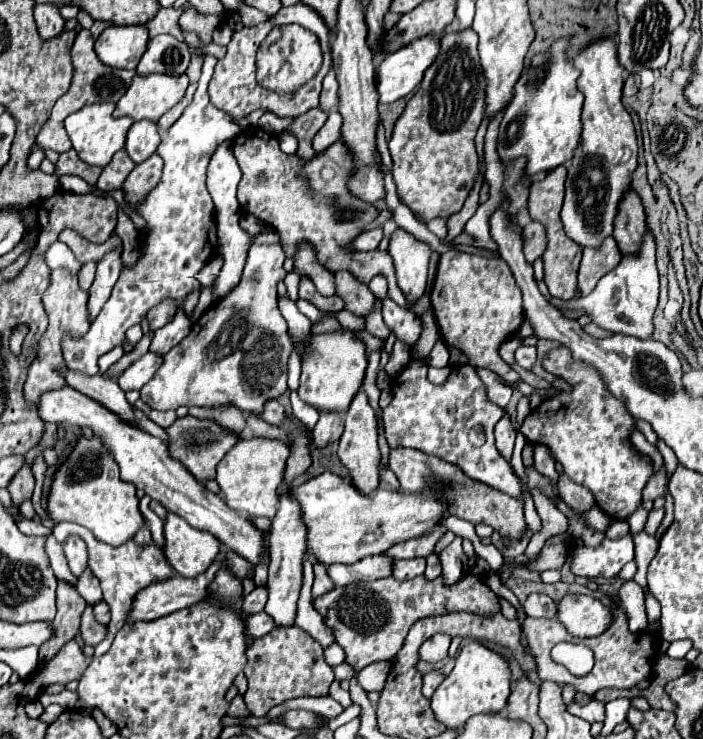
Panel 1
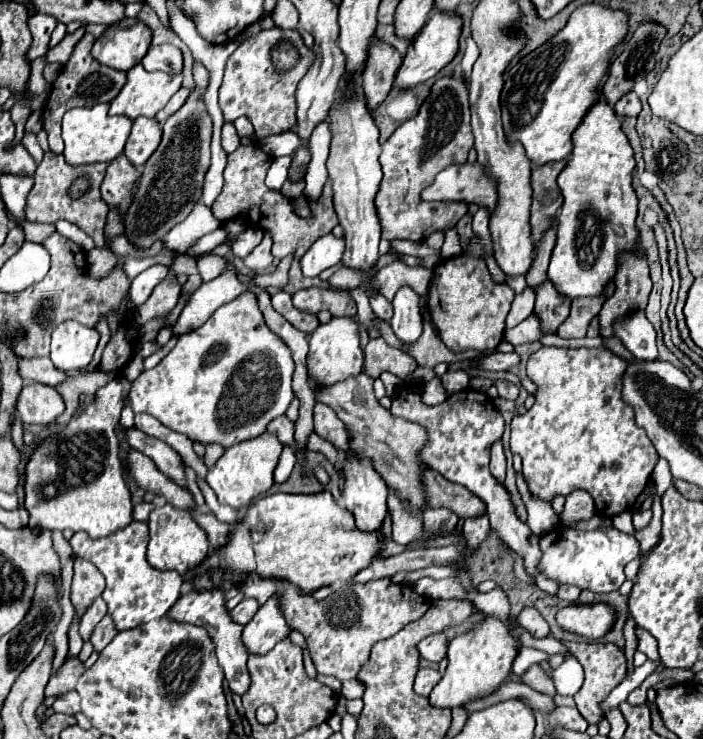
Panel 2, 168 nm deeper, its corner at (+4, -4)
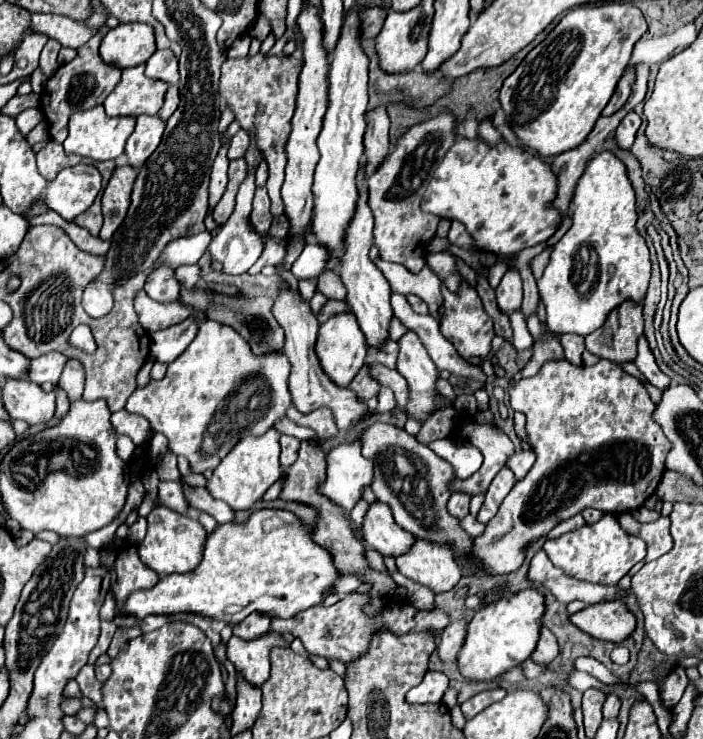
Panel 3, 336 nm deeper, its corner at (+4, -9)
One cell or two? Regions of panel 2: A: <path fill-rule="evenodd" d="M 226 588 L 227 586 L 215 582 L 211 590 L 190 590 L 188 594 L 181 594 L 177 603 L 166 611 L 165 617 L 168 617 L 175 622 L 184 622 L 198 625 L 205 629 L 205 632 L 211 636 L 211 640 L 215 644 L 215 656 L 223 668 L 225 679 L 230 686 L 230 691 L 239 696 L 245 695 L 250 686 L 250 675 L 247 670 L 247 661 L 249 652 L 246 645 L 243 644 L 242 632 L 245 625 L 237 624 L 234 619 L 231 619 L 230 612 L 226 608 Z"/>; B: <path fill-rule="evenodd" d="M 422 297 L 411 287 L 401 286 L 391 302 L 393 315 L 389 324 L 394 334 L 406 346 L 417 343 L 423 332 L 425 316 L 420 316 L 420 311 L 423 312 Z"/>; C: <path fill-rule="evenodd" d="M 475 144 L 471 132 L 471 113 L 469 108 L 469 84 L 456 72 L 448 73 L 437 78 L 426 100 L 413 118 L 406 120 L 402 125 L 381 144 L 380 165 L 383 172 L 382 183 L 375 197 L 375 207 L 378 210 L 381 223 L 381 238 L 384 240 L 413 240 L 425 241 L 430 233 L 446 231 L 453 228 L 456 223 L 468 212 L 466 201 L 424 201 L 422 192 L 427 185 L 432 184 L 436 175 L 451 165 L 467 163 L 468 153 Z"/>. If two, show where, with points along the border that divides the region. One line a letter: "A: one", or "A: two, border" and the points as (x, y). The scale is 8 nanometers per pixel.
A: one
B: one
C: one

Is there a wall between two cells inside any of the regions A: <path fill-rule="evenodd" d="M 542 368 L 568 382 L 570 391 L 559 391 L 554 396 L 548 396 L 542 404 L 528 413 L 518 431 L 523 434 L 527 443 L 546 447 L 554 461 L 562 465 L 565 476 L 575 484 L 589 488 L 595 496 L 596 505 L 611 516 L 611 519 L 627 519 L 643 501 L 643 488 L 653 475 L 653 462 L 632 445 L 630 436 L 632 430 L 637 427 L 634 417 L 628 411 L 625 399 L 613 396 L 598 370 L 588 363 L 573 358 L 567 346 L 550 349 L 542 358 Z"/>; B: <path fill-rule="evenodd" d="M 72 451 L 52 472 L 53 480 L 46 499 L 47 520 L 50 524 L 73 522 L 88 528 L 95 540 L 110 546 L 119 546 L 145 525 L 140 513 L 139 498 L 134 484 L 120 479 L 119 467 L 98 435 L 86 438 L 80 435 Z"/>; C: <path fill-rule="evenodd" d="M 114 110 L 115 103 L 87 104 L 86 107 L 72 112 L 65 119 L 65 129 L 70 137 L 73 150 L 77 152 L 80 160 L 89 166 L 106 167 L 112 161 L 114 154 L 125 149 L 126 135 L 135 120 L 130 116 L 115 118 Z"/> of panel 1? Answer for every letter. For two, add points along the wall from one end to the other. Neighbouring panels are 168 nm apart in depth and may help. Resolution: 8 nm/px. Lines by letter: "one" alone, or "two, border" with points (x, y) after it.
A: one
B: one
C: one

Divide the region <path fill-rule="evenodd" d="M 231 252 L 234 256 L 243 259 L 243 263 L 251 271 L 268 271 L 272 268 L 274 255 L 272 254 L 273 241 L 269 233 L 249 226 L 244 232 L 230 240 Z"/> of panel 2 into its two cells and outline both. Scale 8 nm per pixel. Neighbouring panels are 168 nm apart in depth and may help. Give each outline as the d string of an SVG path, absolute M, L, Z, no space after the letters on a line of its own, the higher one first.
M249 226L244 232L230 240L231 252L238 258L246 258L262 242L265 231Z
M264 233L262 242L243 259L243 263L251 271L268 271L272 268L274 255L272 254L273 241L269 233Z

